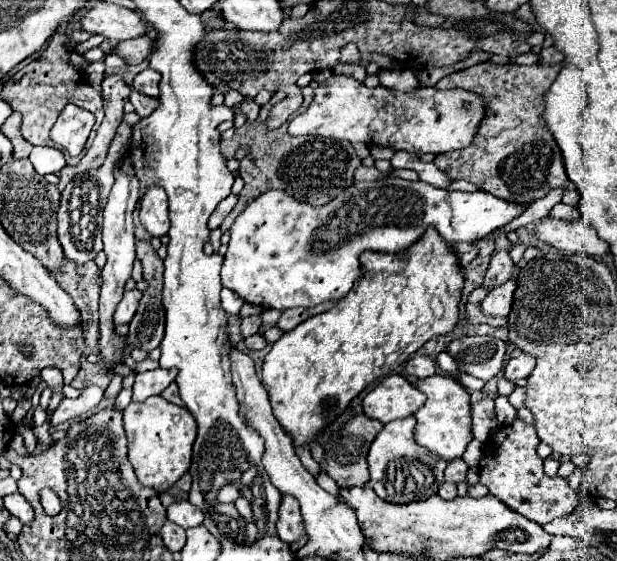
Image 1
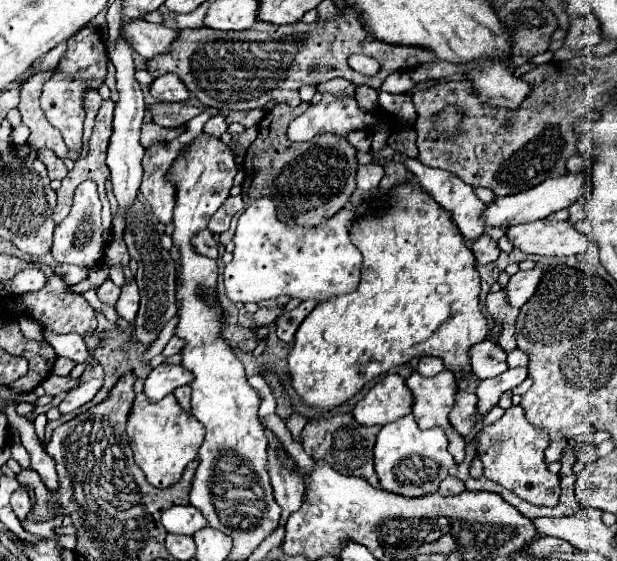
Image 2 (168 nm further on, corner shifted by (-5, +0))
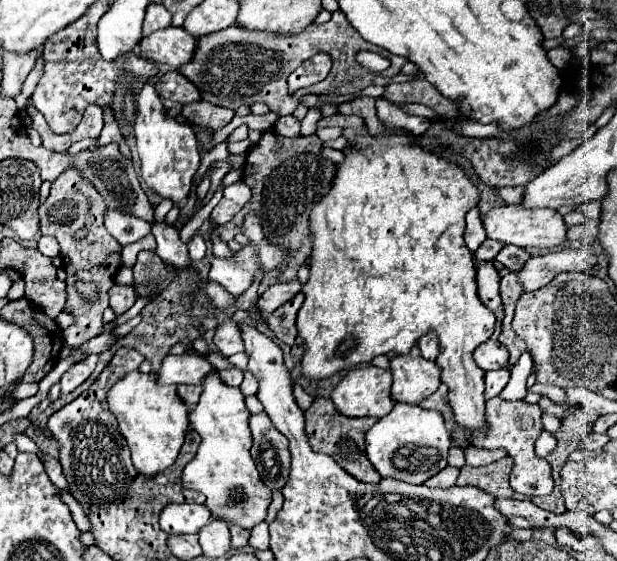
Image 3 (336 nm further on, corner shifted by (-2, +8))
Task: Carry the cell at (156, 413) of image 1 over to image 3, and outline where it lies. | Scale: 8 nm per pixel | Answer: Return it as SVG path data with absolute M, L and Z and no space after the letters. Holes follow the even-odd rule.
M133 370L115 382L115 386L109 390L107 402L111 414L119 422L119 430L127 440L133 464L139 472L157 474L175 462L189 426L187 406L181 402L177 386L157 384L157 372L143 374Z

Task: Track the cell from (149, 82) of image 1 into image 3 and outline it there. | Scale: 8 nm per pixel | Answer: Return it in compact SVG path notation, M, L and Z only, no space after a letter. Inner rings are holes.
M169 72L155 82L155 88L161 98L169 98L179 104L189 104L201 100L201 92L179 72Z

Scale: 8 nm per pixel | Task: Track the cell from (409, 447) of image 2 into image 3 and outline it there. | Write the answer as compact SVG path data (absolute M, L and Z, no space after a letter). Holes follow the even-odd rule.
M401 402L365 434L365 454L375 470L383 478L397 478L411 484L423 484L427 478L439 474L447 466L449 446L451 436L437 410L423 410L421 406Z

